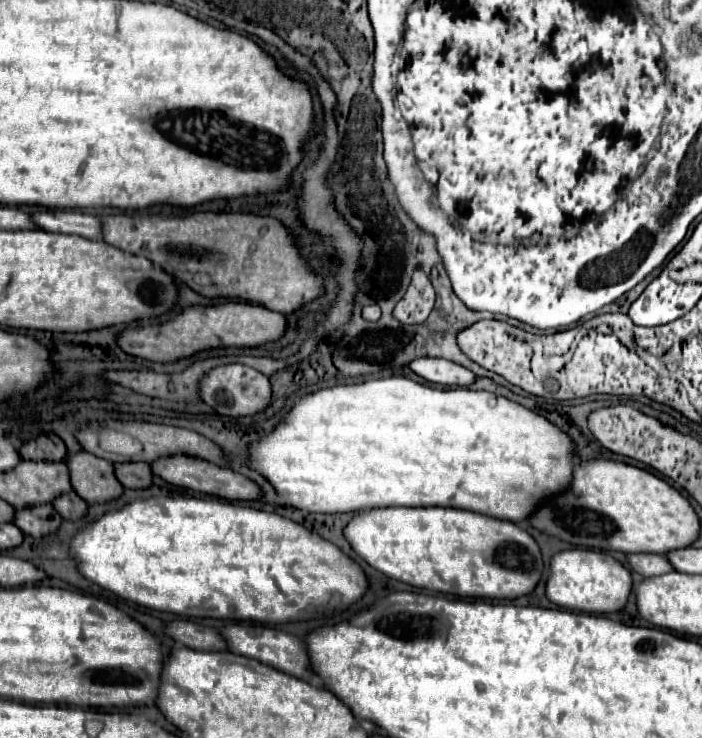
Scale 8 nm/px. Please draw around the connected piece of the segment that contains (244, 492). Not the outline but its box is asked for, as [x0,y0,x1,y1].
[151,455,259,499]

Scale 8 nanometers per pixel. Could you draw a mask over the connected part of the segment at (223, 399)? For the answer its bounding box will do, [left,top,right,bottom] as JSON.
[199,363,271,417]

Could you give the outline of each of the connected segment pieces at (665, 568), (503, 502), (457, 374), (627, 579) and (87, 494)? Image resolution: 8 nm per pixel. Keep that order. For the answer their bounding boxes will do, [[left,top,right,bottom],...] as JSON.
[[627,553,673,577],[247,377,571,523],[409,357,477,387],[545,549,631,613],[65,451,123,501]]

